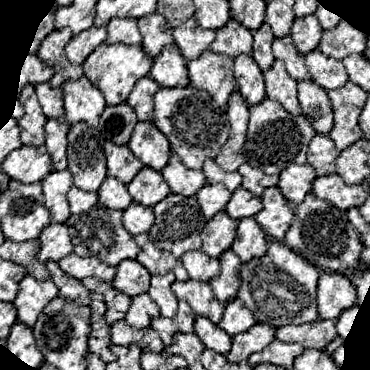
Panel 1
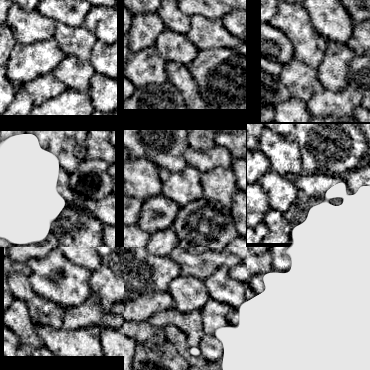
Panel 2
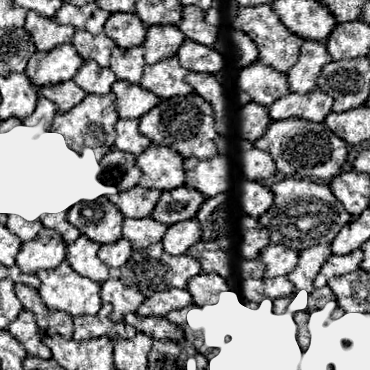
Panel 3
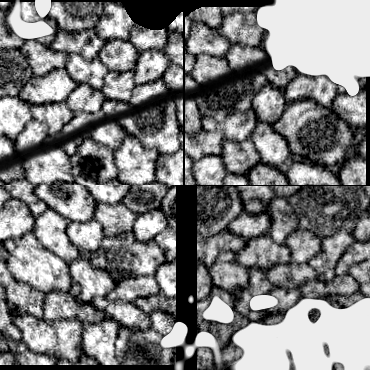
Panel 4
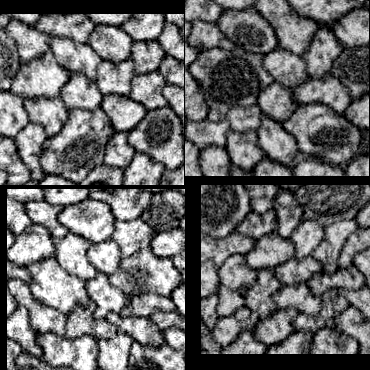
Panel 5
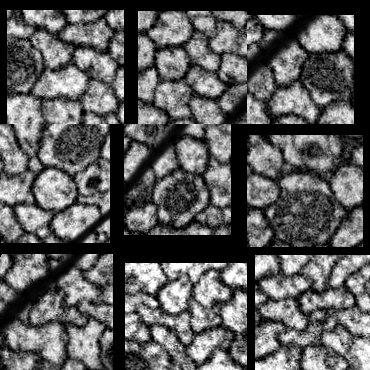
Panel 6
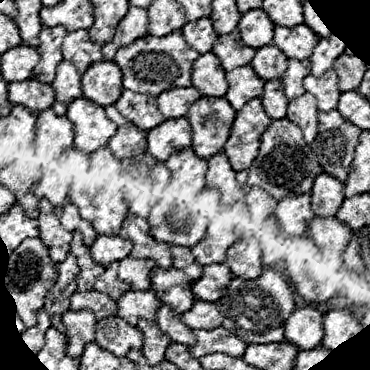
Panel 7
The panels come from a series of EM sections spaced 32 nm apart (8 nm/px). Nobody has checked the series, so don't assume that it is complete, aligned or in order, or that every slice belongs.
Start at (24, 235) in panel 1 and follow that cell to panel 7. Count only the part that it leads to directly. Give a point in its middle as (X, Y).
(14, 135)

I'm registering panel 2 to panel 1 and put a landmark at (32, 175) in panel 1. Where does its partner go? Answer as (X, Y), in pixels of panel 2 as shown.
(44, 248)

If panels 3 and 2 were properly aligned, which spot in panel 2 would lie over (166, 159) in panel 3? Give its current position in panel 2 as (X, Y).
(145, 167)

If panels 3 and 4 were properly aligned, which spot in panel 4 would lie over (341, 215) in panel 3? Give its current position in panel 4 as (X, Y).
(363, 201)

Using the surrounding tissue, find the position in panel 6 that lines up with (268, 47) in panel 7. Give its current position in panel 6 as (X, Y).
(158, 52)

